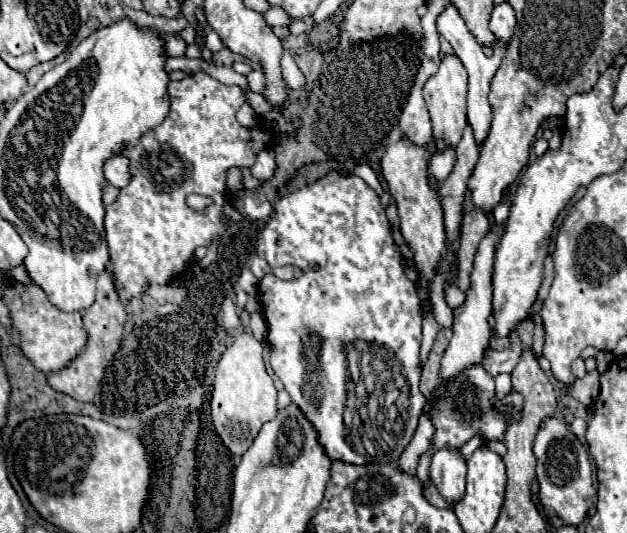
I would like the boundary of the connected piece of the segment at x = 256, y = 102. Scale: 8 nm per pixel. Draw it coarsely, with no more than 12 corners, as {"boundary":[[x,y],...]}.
{"boundary":[[246,87],[249,104],[258,115],[272,109],[261,94]]}

